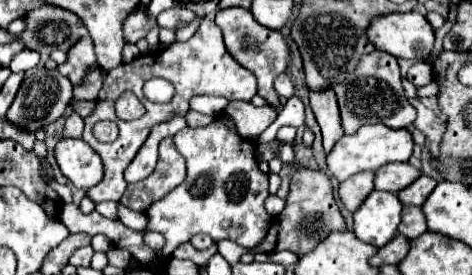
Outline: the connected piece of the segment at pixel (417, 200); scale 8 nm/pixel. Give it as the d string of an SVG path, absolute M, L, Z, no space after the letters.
M420 176L412 186L408 186L408 188L404 188L404 190L400 190L396 196L398 196L398 200L402 202L402 204L414 204L414 206L422 206L424 204L424 200L428 198L428 194L434 190L434 186L436 186L438 182L436 180L432 180L430 176Z

